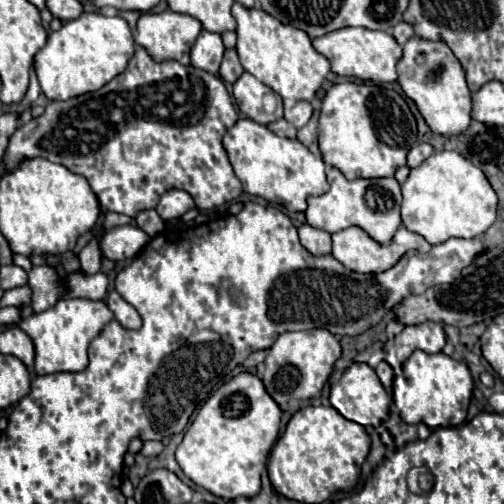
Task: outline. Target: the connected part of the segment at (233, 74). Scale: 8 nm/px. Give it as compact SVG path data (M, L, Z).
M226 49L224 53L224 61L222 61L222 67L220 67L220 77L228 83L234 83L240 75L242 75L242 63L238 59L238 53L236 49Z

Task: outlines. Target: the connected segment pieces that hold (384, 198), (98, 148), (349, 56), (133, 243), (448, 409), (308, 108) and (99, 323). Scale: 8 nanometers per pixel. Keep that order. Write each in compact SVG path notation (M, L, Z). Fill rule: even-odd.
M328 167L326 177L330 183L330 189L320 197L308 197L308 209L306 209L308 225L324 229L328 233L342 231L350 225L358 225L372 239L376 239L382 245L388 245L392 241L394 231L400 225L402 193L400 193L398 181L394 177L348 181L336 167Z
M136 47L124 73L114 77L102 89L72 97L68 101L50 101L46 111L24 123L10 137L6 149L6 169L12 169L24 157L46 157L88 179L98 197L100 209L136 217L144 209L154 209L160 195L168 189L182 189L192 195L198 209L214 209L240 197L242 183L232 171L222 147L222 135L234 125L238 113L232 105L224 81L208 71L184 67L178 61L154 61L144 47Z
M344 27L332 33L326 33L324 37L316 37L312 45L328 57L332 71L342 77L358 77L362 81L374 81L374 83L390 83L396 81L396 61L402 57L402 47L398 41L386 33L386 31L372 31L364 27Z
M122 225L114 227L102 237L102 251L104 257L112 261L122 261L122 259L132 259L144 245L150 241L150 237L134 225Z
M414 351L406 361L404 361L403 373L396 377L393 383L393 402L400 409L400 417L406 423L424 423L428 427L456 427L466 419L466 411L470 405L470 397L472 397L472 375L468 371L468 365L462 361L456 361L444 353L424 353L424 351Z
M284 99L284 119L290 121L294 127L304 127L312 117L312 103L310 101L288 101Z
M60 299L54 307L32 313L22 319L18 327L30 335L36 349L34 371L38 375L58 373L58 371L82 371L88 365L86 349L90 341L102 331L106 323L114 319L114 313L108 309L104 301L88 301L88 299Z

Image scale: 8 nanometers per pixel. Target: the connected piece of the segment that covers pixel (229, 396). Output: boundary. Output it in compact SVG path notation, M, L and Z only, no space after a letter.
M242 371L228 383L224 383L220 389L216 389L214 395L200 407L196 419L184 435L184 441L176 449L176 461L186 477L190 477L196 485L204 487L206 491L220 495L222 499L236 499L240 495L254 497L260 491L260 475L266 469L268 453L280 433L280 417L282 411L276 401L268 397L264 383L254 373Z

